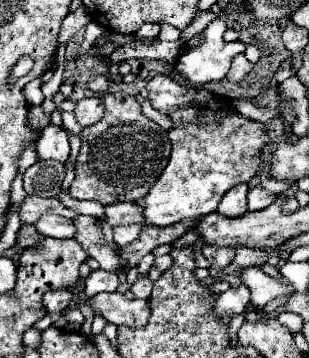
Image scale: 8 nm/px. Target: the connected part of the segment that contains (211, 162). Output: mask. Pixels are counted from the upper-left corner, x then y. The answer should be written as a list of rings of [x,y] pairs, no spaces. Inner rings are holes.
[[[157,75],[147,83],[147,91],[149,91],[149,101],[151,105],[167,115],[171,119],[171,129],[169,129],[169,139],[171,139],[171,159],[169,165],[165,167],[165,171],[161,173],[161,177],[157,179],[157,183],[153,185],[153,189],[149,191],[147,197],[143,197],[141,201],[137,201],[139,205],[143,205],[143,215],[145,215],[145,223],[149,225],[159,225],[159,227],[167,227],[173,225],[181,219],[203,219],[205,215],[213,213],[221,201],[221,197],[239,183],[249,183],[253,177],[257,177],[261,173],[263,167],[263,159],[261,159],[261,151],[269,141],[269,135],[265,133],[265,125],[259,121],[251,121],[247,117],[243,117],[237,107],[227,101],[225,97],[207,91],[203,87],[195,87],[195,85],[187,85],[187,83],[179,83],[169,75]]]

